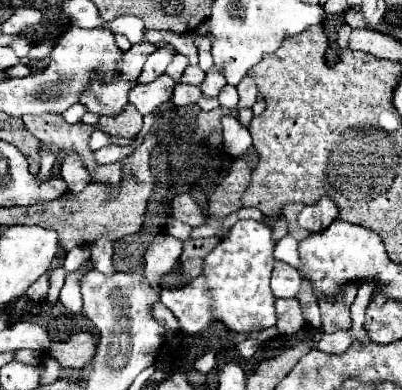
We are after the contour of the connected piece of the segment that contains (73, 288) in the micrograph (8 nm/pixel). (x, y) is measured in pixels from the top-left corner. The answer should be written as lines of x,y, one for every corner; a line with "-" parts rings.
91,260
85,264
85,266
81,266
77,272
73,272
73,274
69,274
67,276
67,280
65,280
65,286
61,288
61,304
67,308
67,312
71,312
71,314
79,314
81,312
81,292
79,292
79,278
87,272
87,270
91,270
93,268
93,264
91,264

